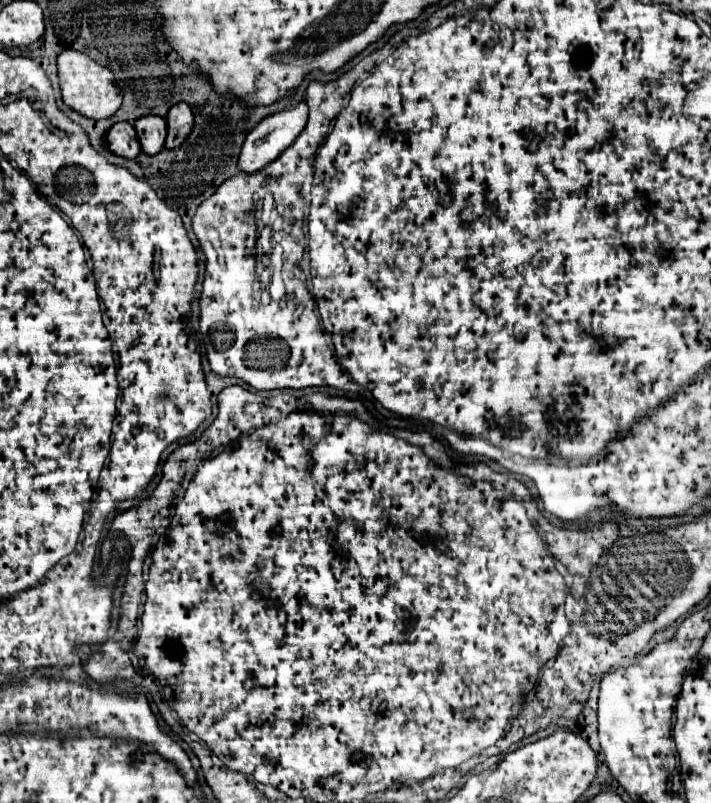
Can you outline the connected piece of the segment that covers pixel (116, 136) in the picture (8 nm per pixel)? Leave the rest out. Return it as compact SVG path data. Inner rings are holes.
M128 122L114 124L106 134L106 144L108 144L108 150L112 154L122 156L122 158L132 160L140 154L140 144L138 144L138 138L136 138L136 130Z

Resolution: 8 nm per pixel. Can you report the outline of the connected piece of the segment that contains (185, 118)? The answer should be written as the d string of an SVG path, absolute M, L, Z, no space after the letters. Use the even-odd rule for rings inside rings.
M180 102L170 108L166 122L168 122L168 136L166 136L164 148L172 150L172 148L178 148L184 142L184 138L188 138L192 126L194 126L194 114L188 104Z

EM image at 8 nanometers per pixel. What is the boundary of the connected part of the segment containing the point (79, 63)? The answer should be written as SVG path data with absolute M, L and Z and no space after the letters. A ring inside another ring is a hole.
M62 50L58 56L58 80L62 88L62 100L68 108L80 112L86 118L102 120L110 118L122 104L122 94L114 86L114 74L108 68L102 68L98 62L88 58L78 50Z

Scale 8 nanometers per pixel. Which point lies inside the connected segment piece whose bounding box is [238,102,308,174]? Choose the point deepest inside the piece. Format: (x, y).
(273, 135)

